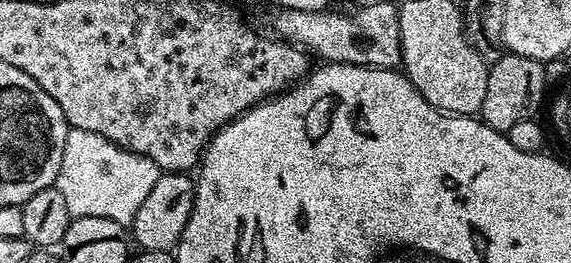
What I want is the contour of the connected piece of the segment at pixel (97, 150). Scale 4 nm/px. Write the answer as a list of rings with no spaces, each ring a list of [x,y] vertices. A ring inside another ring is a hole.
[[[71,129],[67,132],[57,186],[72,217],[109,217],[109,221],[131,225],[160,174],[160,167],[147,157],[110,143],[97,133]]]

